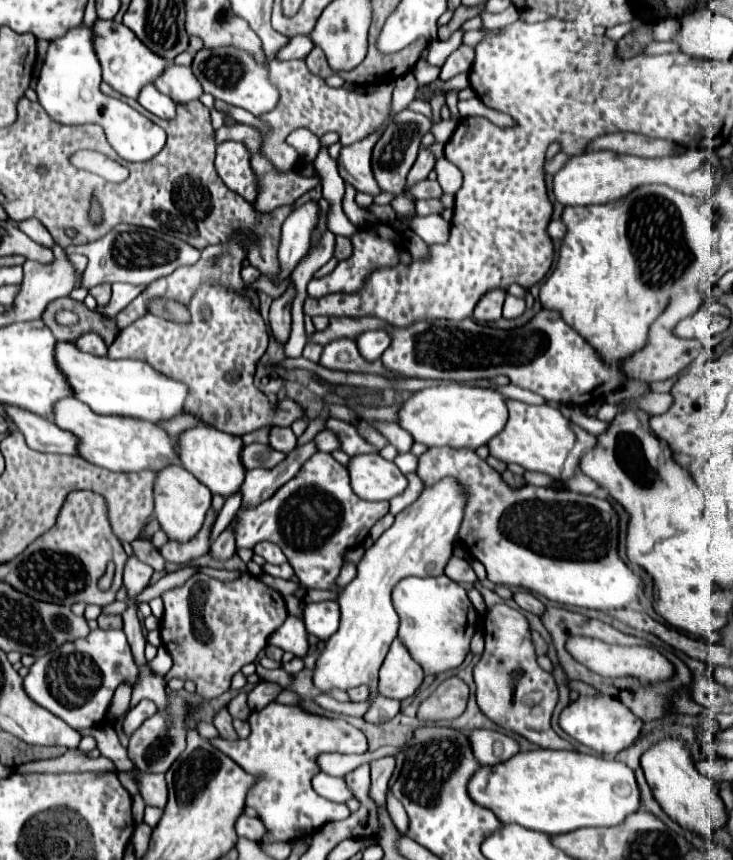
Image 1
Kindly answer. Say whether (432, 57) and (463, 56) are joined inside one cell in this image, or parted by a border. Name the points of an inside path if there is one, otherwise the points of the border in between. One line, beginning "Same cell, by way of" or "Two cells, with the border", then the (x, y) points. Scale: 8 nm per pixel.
Two cells, with the border (441, 68), (450, 56), (450, 53), (458, 49), (462, 43)

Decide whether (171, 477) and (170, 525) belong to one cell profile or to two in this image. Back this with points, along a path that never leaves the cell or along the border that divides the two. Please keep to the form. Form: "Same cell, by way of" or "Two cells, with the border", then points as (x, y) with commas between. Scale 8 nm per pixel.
Same cell, by way of (172, 501)

